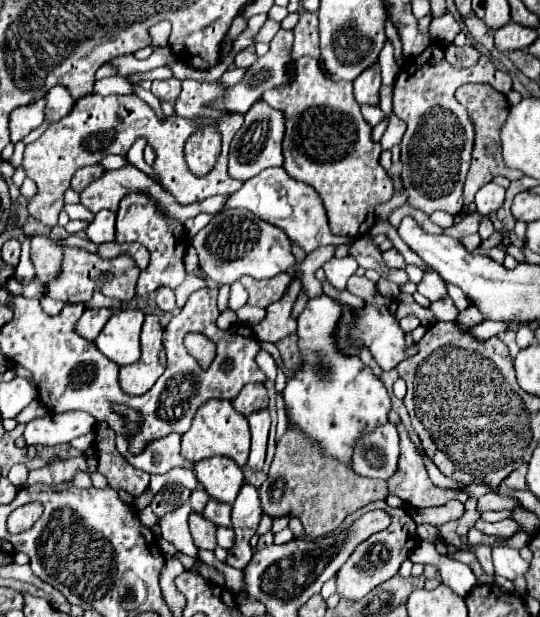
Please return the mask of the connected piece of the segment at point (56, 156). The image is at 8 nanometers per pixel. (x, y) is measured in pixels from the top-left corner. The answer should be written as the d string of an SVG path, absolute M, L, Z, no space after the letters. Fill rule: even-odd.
M98 94L84 96L76 100L76 106L66 118L62 118L58 124L48 126L48 130L36 142L26 146L24 152L26 176L34 180L38 188L36 194L28 200L26 210L32 218L40 220L42 224L50 226L58 224L58 214L64 206L64 190L70 188L74 172L84 166L98 164L108 154L126 156L128 148L138 136L146 136L148 144L156 150L156 162L152 168L160 176L164 188L180 204L192 204L216 194L232 194L240 190L242 182L236 182L234 178L228 176L228 146L238 128L242 126L242 122L244 122L242 114L224 114L214 122L210 122L216 124L216 128L222 134L222 152L214 168L206 176L194 176L184 160L184 144L198 126L206 126L206 118L184 120L172 116L166 118L166 122L160 122L154 110L148 104L144 104L138 96L98 96Z

